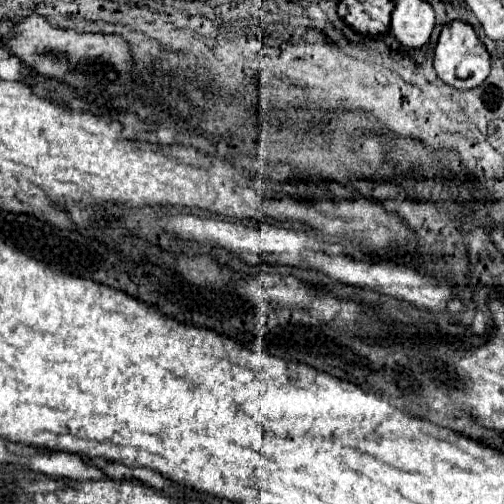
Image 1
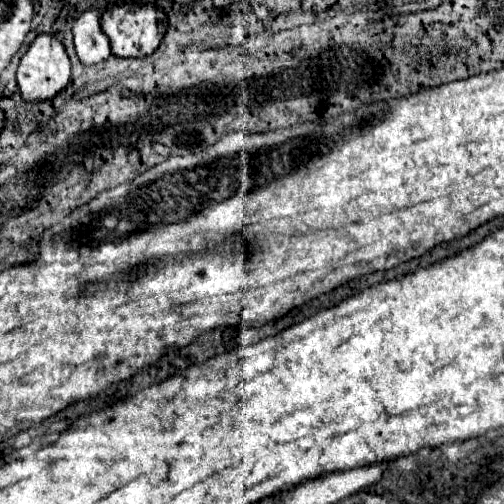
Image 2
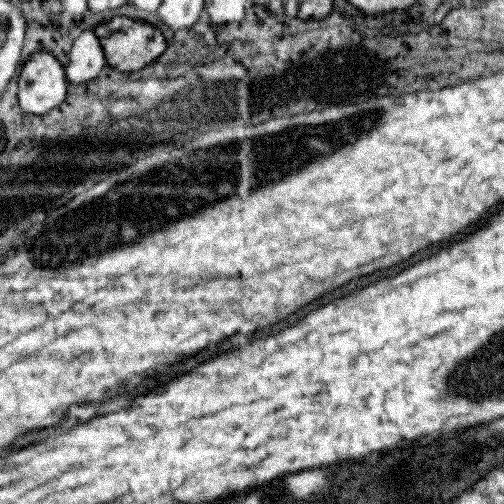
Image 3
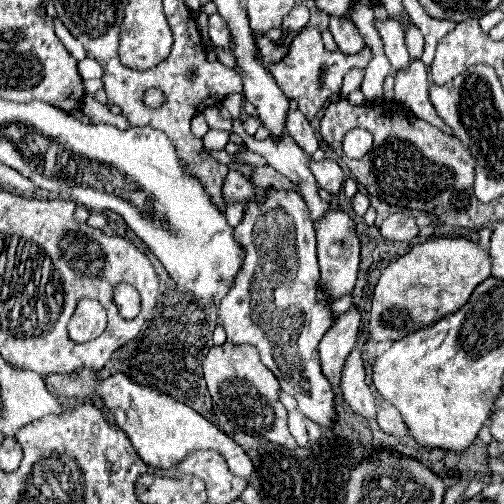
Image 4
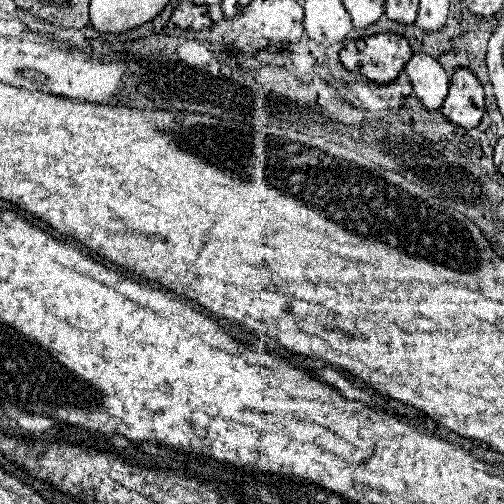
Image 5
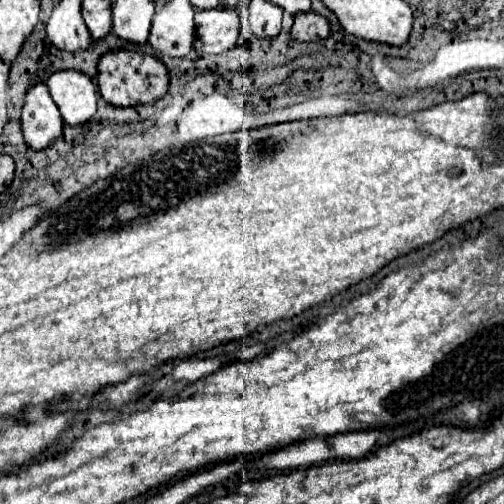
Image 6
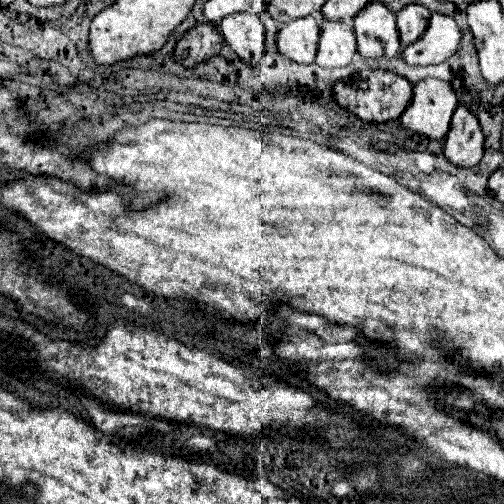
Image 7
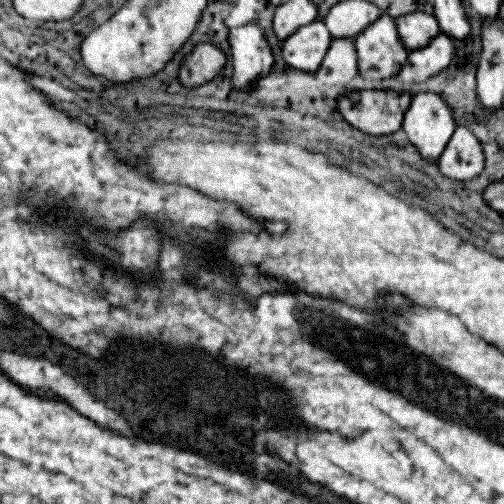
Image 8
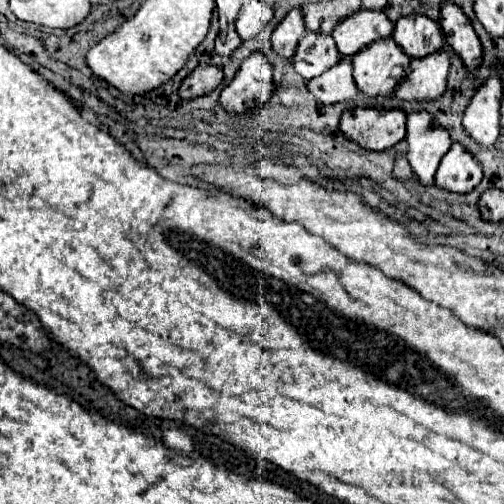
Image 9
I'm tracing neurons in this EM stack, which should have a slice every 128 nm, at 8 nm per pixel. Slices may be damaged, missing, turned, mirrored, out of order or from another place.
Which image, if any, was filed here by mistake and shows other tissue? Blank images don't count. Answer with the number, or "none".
4

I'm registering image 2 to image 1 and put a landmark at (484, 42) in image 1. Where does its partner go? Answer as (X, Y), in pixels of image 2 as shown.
(19, 42)

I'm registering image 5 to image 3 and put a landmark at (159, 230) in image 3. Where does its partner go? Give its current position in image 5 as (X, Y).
(344, 230)

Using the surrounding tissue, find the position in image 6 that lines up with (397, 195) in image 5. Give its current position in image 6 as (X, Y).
(106, 195)

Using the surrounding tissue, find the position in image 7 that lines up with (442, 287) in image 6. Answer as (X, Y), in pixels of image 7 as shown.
(61, 287)

